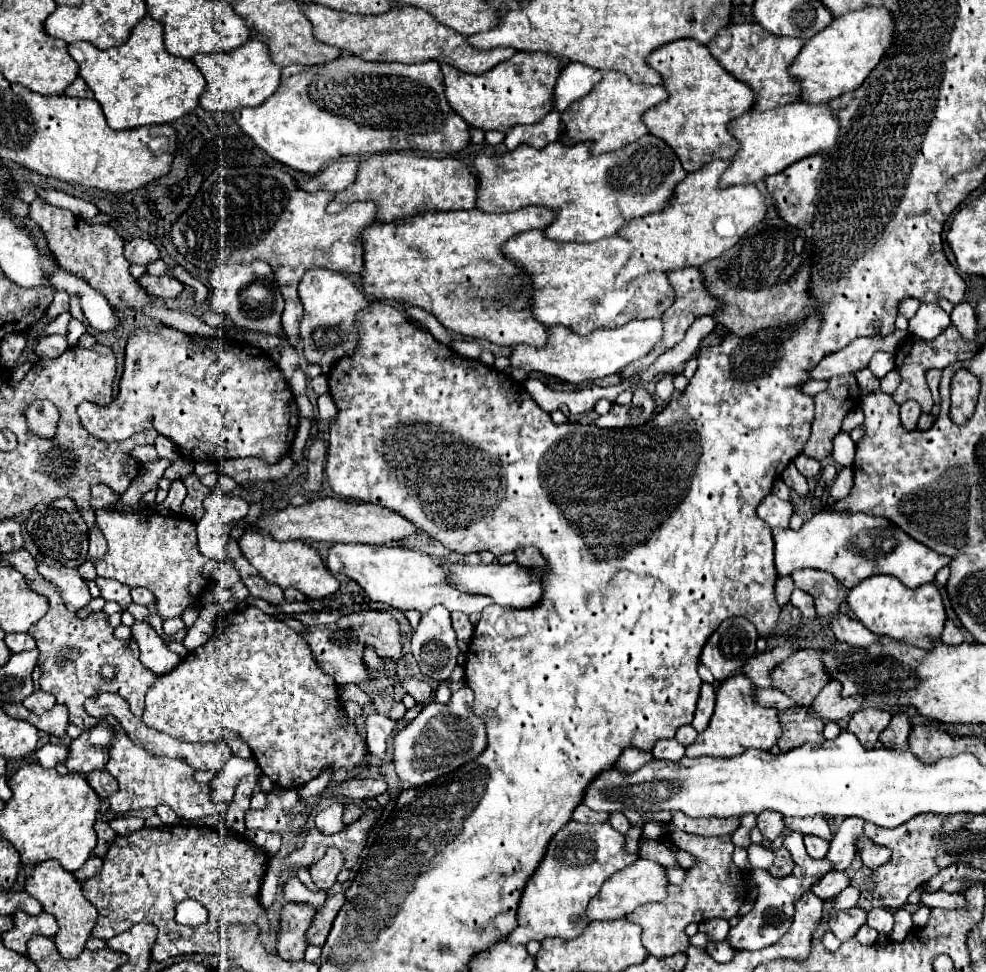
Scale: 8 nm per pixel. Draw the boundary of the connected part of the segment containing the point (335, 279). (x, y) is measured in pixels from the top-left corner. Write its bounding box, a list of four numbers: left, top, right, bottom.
[299,268,367,374]

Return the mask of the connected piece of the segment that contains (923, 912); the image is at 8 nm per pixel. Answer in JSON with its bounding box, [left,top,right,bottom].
[913,906,931,928]

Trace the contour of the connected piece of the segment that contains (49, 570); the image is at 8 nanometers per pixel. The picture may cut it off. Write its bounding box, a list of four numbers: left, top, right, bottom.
[37,564,91,612]

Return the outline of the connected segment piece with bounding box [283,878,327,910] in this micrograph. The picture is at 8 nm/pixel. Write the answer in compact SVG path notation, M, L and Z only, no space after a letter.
M289 878L283 884L283 894L287 902L295 902L295 904L309 904L315 910L319 910L327 898L327 890L319 890L319 892L311 892L299 878Z

